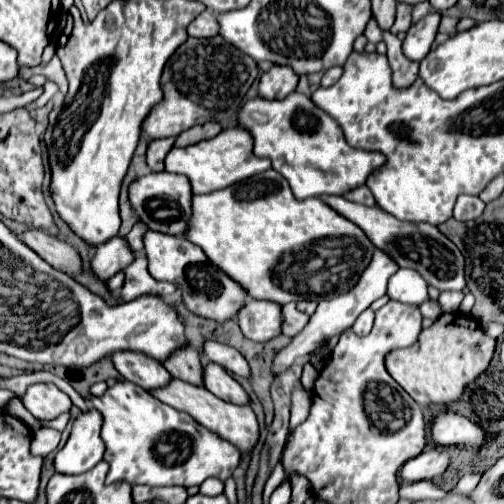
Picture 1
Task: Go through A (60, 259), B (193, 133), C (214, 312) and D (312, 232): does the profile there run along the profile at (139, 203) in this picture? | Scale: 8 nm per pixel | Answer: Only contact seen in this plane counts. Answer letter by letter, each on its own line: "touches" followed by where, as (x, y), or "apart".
A: apart
B: apart
C: touches (165, 233)
D: touches (189, 216)

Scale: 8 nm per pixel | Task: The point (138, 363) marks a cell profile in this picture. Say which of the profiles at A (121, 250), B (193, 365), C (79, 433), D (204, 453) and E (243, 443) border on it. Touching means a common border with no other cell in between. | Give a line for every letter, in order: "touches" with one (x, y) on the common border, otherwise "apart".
A: apart
B: touches (166, 369)
C: apart
D: touches (134, 383)
E: touches (161, 386)

